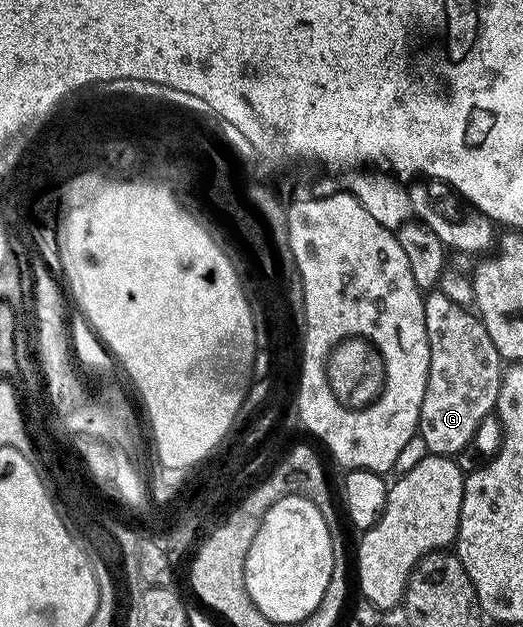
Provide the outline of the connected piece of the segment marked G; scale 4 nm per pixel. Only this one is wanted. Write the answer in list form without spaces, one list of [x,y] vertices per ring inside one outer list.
[[[440,289],[430,290],[425,295],[423,317],[427,325],[429,342],[429,376],[417,422],[419,439],[425,442],[424,450],[430,455],[457,457],[464,447],[466,450],[472,444],[475,429],[479,429],[479,421],[483,421],[483,417],[494,414],[497,400],[501,398],[503,360],[495,341],[491,341],[491,333],[487,333],[481,316],[470,308],[459,305]]]

